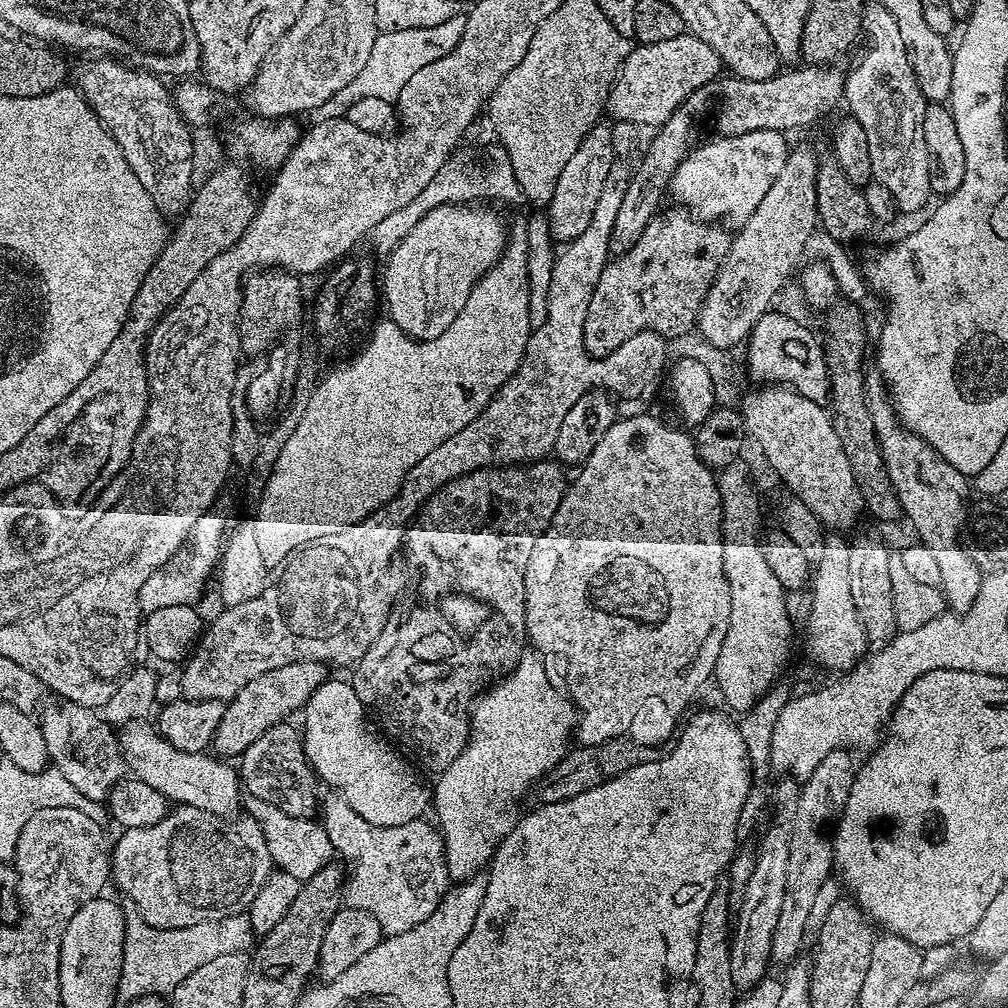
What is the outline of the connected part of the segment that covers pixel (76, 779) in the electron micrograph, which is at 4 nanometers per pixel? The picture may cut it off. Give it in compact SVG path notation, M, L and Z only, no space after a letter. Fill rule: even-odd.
M57 699L39 721L42 738L46 738L49 761L78 790L90 800L107 801L110 790L125 779L124 753L120 750L117 729L111 728L95 708L78 706L69 700Z

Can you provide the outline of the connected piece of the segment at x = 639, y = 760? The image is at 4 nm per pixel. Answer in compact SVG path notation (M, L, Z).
M631 738L573 747L565 752L564 757L538 781L540 800L545 804L553 804L562 802L566 798L574 798L586 790L594 790L594 786L598 786L634 766L644 764L647 760L653 759L653 756L654 752L651 747L641 746Z

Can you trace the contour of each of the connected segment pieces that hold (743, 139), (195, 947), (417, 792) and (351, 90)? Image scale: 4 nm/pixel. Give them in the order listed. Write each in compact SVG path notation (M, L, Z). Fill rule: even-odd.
M750 130L737 136L717 135L715 139L709 144L701 143L685 155L672 175L670 196L698 220L739 226L748 221L758 202L766 198L766 190L774 186L774 178L778 178L786 162L790 144L784 141L785 133L774 130Z
M244 914L223 916L220 920L207 920L185 928L155 928L142 919L137 919L135 923L128 922L124 926L124 965L120 971L118 989L119 999L124 1002L138 1000L149 994L171 993L172 989L178 986L178 982L182 982L182 978L194 974L194 970L198 970L198 966L202 966L206 962L214 962L214 958L222 958L222 954L244 952L247 944L251 945L254 940L252 923Z
M325 679L318 690L312 692L302 710L303 716L302 743L309 767L332 786L331 789L340 793L362 818L372 825L390 827L421 819L426 814L424 812L429 809L430 796L412 768L413 763L392 749L379 745L377 736L367 727L364 704L349 681Z
M455 18L442 25L427 26L425 29L390 30L379 33L374 46L370 46L366 66L358 70L354 82L338 90L335 103L347 106L358 102L358 98L382 98L389 102L395 101L397 94L402 90L402 86L406 86L411 75L417 70L422 70L422 66L430 66L430 62L451 52L453 46L460 40L461 27L461 21Z

